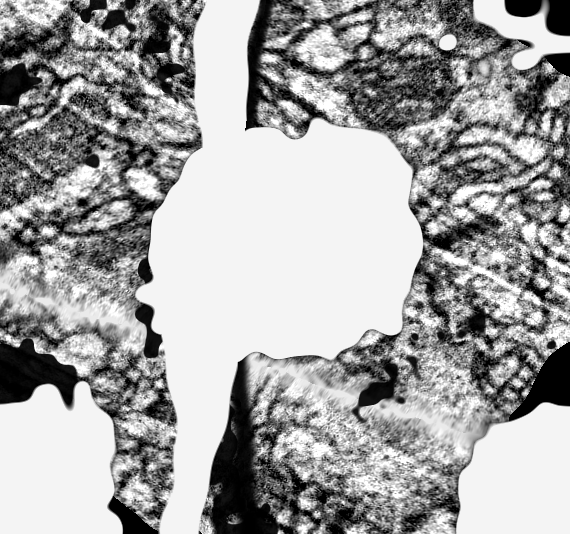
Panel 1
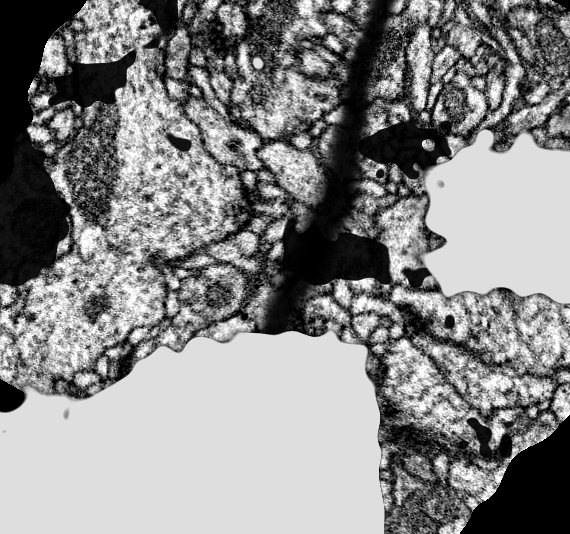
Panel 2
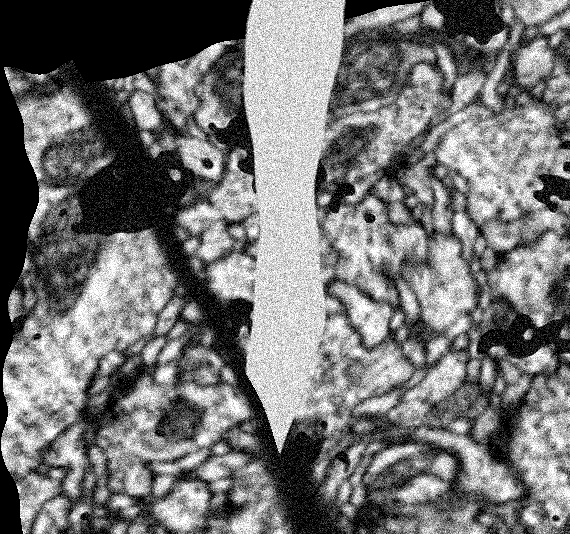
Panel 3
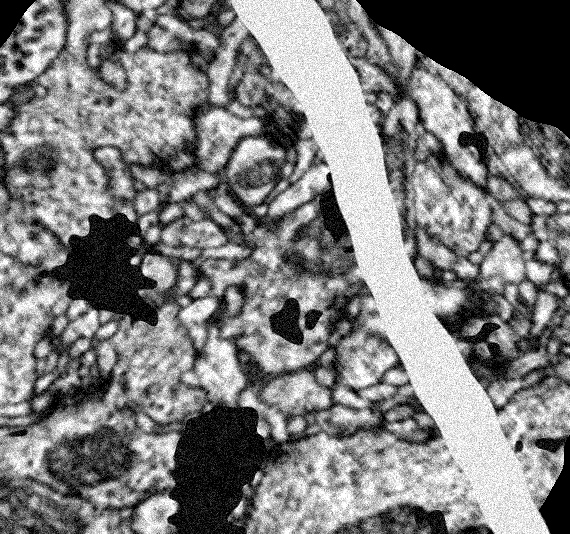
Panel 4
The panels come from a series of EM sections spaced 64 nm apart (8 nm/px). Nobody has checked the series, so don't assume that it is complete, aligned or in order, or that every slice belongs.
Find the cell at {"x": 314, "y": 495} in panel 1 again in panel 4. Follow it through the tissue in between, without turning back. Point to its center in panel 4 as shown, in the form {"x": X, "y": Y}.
{"x": 159, "y": 39}

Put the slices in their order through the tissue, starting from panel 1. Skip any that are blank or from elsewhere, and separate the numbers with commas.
1, 2, 4, 3

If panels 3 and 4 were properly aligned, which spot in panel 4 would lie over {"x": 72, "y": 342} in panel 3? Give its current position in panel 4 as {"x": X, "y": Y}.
{"x": 425, "y": 480}

